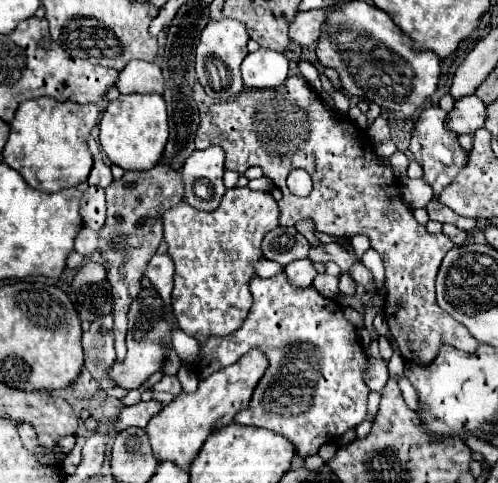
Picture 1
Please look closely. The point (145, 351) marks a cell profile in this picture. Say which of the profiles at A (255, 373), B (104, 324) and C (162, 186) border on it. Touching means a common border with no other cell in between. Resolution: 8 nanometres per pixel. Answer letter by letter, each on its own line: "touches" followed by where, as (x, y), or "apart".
A: apart
B: touches (109, 368)
C: touches (128, 326)

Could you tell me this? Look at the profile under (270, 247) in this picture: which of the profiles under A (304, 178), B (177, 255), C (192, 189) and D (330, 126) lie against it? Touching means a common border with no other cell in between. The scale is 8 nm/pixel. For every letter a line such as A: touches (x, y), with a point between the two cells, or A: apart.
A: apart
B: touches (261, 240)
C: apart
D: touches (286, 227)

